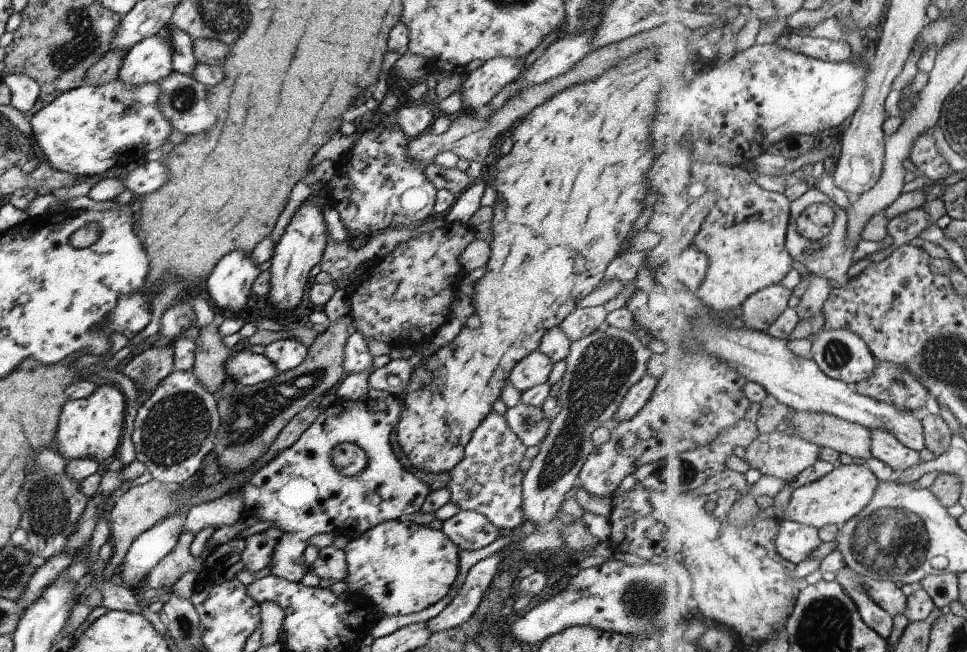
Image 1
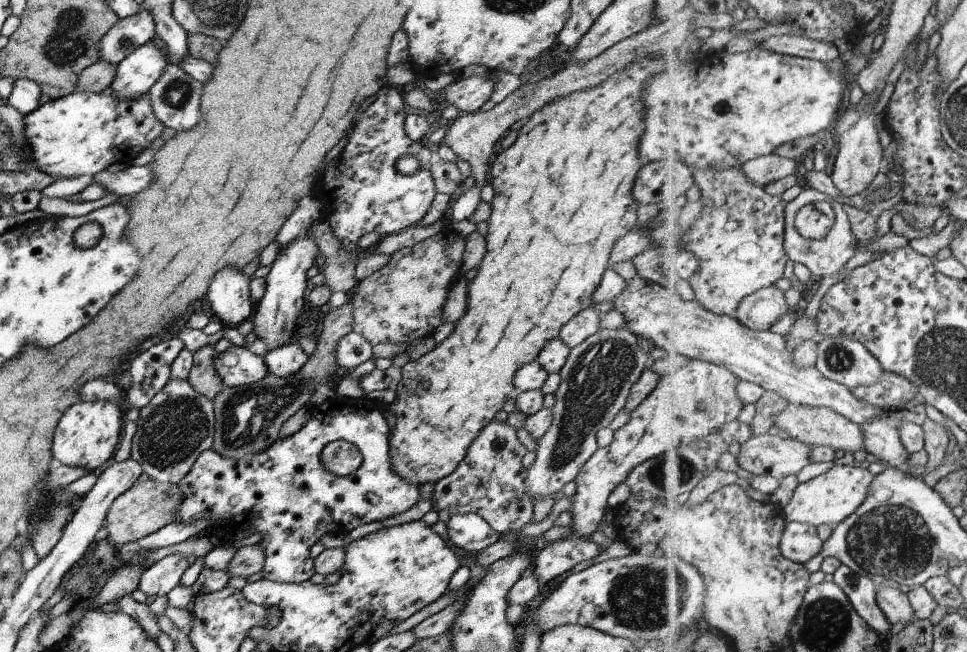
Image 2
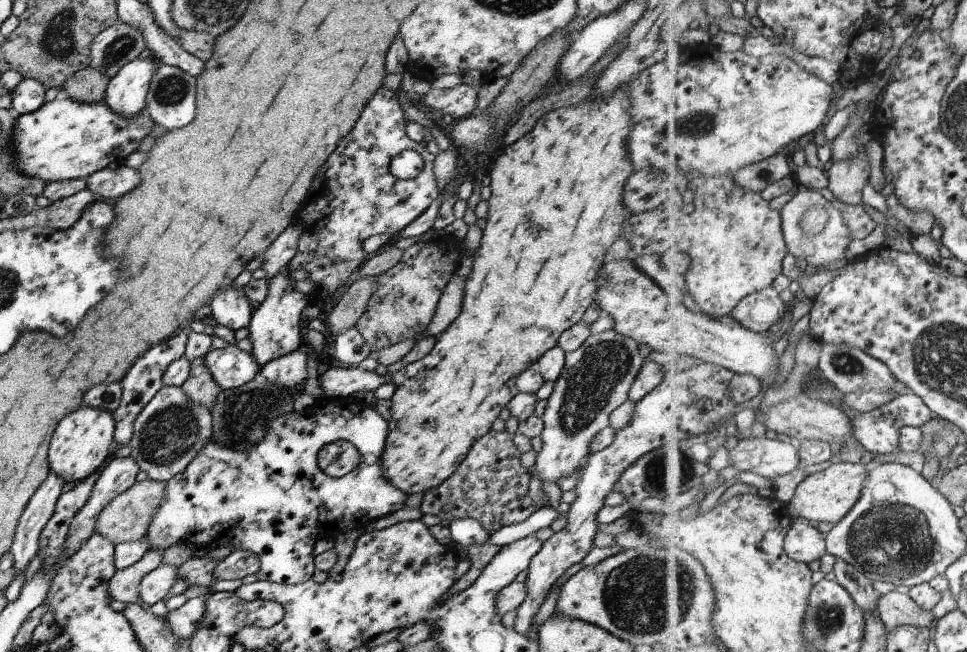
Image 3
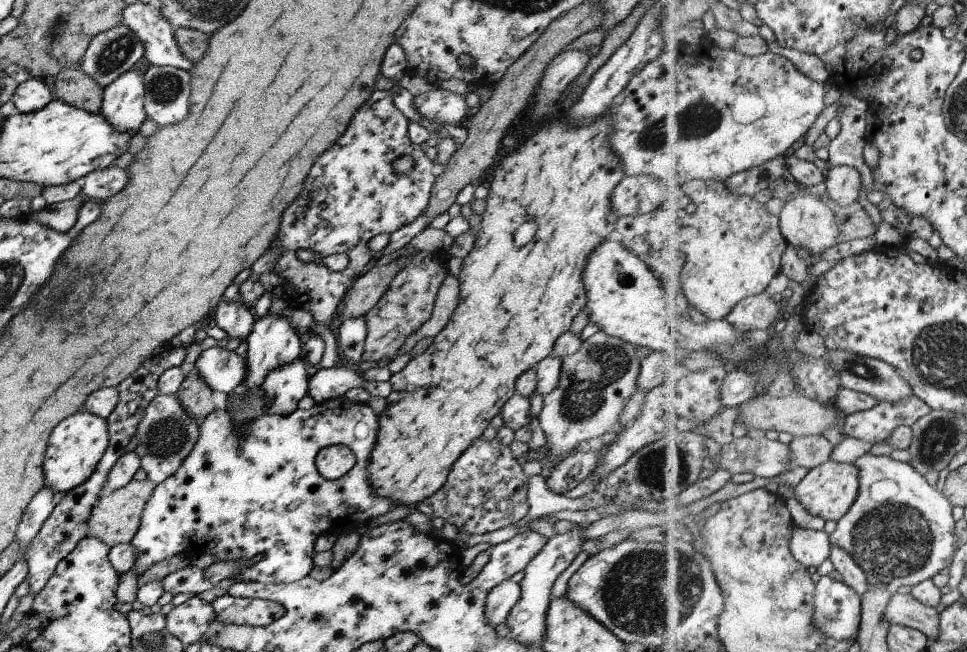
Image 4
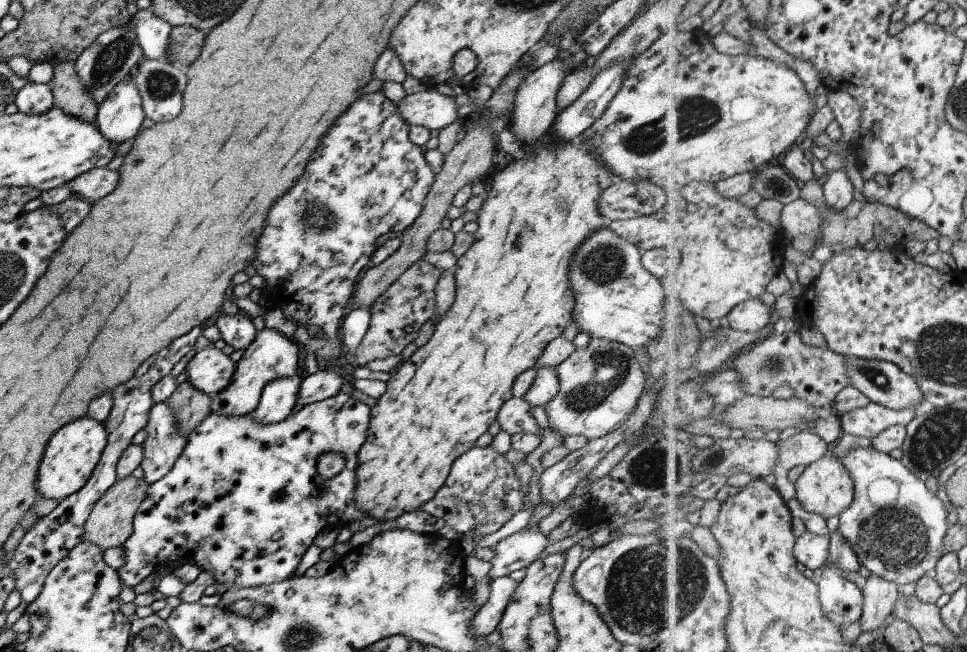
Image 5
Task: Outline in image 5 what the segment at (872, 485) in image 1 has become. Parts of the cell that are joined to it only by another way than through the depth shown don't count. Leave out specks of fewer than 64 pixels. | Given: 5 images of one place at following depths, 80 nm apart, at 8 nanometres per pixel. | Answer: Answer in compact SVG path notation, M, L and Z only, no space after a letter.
M830 453L813 461L797 479L794 487L795 498L801 503L801 506L806 511L820 514L826 519L843 514L851 506L856 491L847 467Z

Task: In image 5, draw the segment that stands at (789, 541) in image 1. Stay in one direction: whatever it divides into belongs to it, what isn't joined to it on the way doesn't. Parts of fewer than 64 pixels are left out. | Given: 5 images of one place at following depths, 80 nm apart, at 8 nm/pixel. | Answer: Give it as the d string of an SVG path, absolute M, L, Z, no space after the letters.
M807 530L794 546L795 556L802 567L823 568L830 559L830 538Z

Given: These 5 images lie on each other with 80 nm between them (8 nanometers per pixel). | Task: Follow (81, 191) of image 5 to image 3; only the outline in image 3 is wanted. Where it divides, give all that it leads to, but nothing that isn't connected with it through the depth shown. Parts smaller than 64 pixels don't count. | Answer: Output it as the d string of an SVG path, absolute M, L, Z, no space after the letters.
M122 164L114 169L110 167L102 168L92 172L84 179L84 188L88 189L95 198L103 198L103 200L119 198L139 184L137 172L131 170L131 168L125 168Z

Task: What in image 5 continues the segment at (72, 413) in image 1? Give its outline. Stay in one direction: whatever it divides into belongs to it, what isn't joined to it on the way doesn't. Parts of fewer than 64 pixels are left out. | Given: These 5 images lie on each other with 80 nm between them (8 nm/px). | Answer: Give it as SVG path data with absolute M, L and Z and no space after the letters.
M87 416L59 428L49 438L45 452L41 456L39 468L37 468L37 476L41 476L37 478L37 486L35 486L37 498L51 498L51 500L60 501L77 492L87 482L95 465L99 462L105 443L106 430L102 423Z

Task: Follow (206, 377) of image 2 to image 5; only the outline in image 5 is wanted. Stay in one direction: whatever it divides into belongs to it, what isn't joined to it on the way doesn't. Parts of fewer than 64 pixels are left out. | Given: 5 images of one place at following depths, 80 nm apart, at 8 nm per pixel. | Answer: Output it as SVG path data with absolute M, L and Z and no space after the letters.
M187 381L179 382L164 402L172 414L178 432L185 437L210 412L211 399L203 391L194 389Z

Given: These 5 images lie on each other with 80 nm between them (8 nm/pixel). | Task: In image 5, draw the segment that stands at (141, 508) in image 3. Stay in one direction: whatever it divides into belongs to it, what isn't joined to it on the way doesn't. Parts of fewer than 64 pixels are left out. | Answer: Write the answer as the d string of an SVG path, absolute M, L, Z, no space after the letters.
M127 475L116 481L101 495L89 512L89 516L83 525L82 540L89 541L98 546L102 551L108 548L120 547L132 531L132 520L135 511L141 504L146 486L148 484L141 480Z

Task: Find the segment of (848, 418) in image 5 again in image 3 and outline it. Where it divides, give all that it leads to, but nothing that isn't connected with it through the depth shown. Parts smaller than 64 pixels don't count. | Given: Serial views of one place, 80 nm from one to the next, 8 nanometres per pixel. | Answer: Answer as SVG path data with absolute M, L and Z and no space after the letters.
M916 394L900 395L890 403L868 413L859 413L852 417L852 434L866 448L868 454L891 454L899 449L900 430L902 426L920 427L931 417L931 410Z

